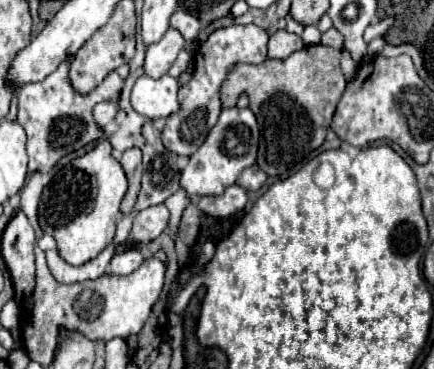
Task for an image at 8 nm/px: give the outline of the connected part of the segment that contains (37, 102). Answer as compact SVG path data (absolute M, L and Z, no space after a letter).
M73 56L59 64L59 68L49 74L41 82L25 84L19 90L19 116L17 122L27 132L27 154L29 154L29 170L31 172L49 172L63 156L73 150L87 146L103 138L103 130L93 120L93 106L105 100L117 100L123 89L123 80L113 70L107 78L93 88L89 94L77 92L69 82L69 66Z

